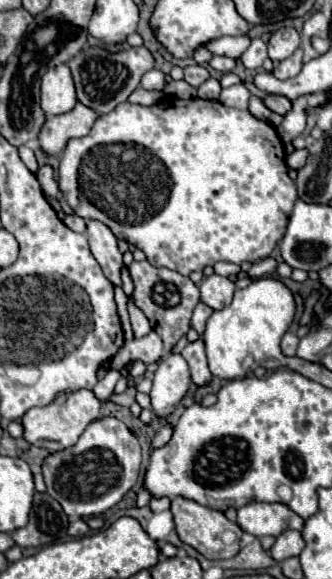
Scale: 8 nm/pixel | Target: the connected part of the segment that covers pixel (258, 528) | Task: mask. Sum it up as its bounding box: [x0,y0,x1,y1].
[237,503,303,535]

